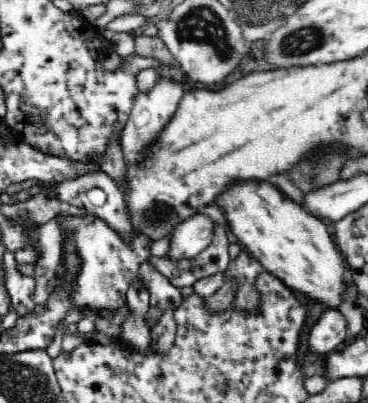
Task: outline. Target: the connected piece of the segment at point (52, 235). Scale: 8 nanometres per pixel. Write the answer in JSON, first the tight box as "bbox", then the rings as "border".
{"bbox":[33,205,88,306],"border":[[[70,205],[66,211],[55,215],[48,223],[44,223],[44,225],[37,228],[38,244],[42,253],[34,270],[36,287],[34,287],[33,300],[36,305],[43,306],[47,304],[50,293],[48,293],[46,285],[48,285],[49,281],[57,278],[57,271],[61,265],[61,241],[63,240],[61,237],[61,224],[64,215],[84,217],[87,214],[88,211],[84,207]]]}

